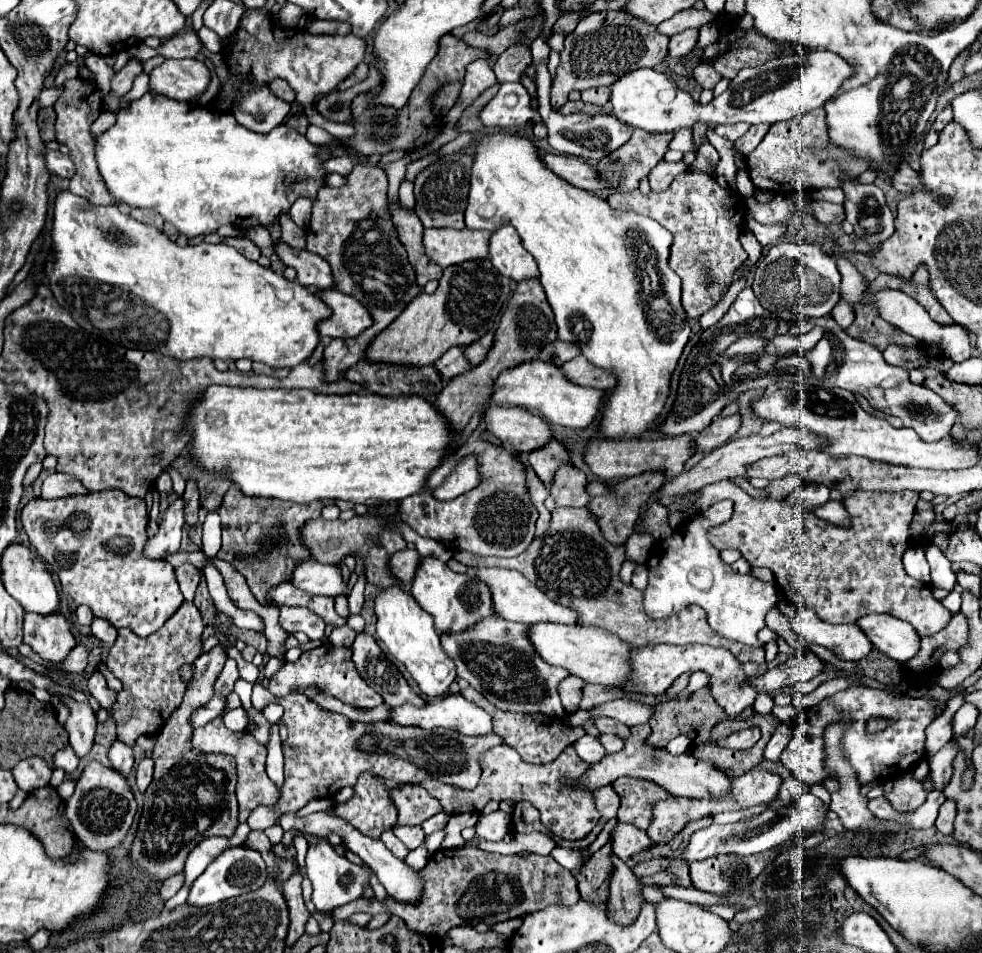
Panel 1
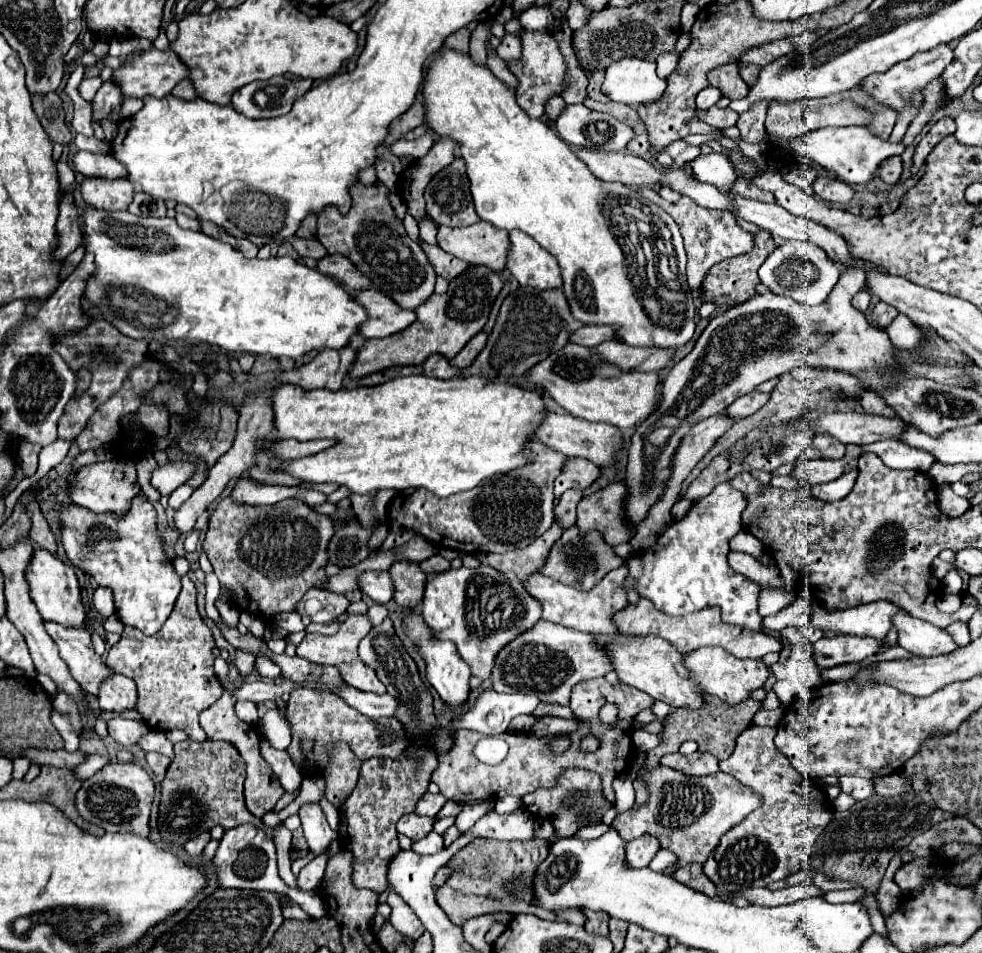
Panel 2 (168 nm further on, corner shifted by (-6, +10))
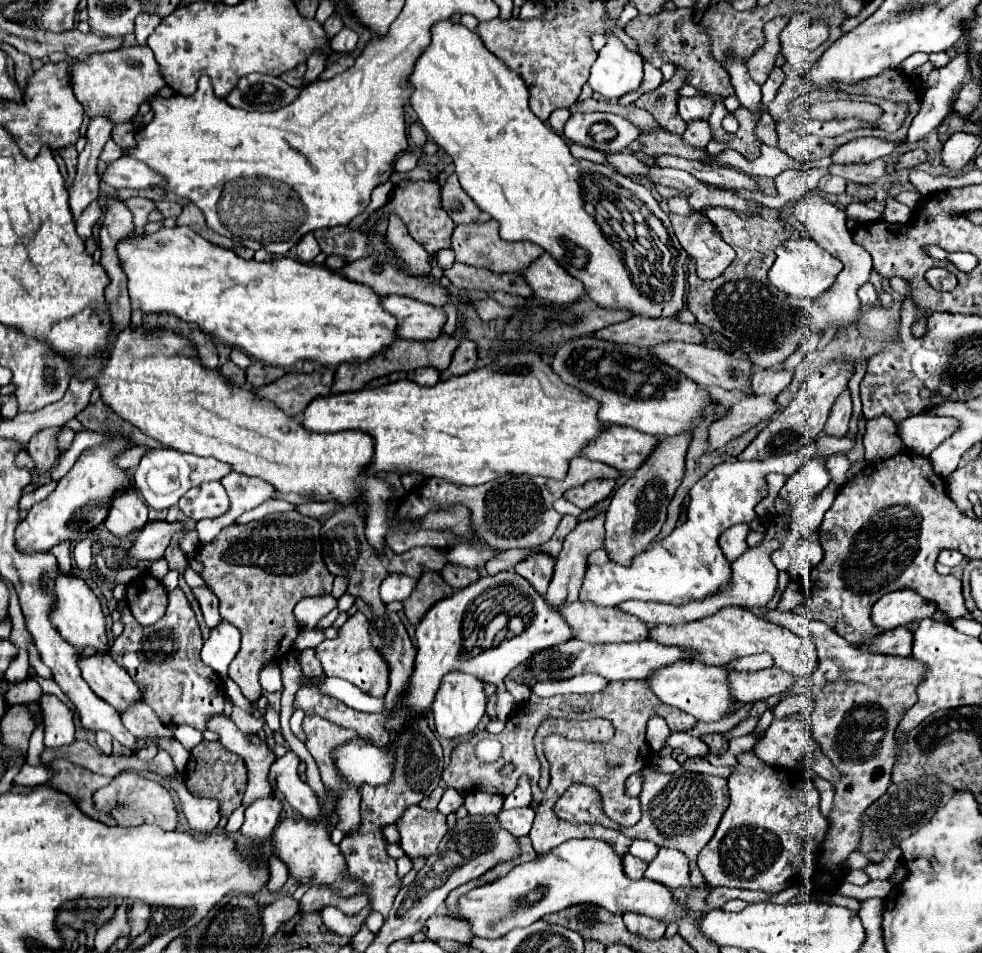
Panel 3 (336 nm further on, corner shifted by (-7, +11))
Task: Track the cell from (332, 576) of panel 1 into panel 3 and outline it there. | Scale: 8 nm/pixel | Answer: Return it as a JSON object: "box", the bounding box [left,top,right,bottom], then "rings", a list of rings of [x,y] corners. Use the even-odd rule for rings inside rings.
{"box":[380,575,418,603],"rings":[[[388,575],[382,581],[382,587],[380,587],[382,601],[384,603],[392,603],[392,601],[404,601],[404,599],[408,599],[410,593],[414,591],[416,583],[418,583],[416,579],[406,577],[406,575]]]}

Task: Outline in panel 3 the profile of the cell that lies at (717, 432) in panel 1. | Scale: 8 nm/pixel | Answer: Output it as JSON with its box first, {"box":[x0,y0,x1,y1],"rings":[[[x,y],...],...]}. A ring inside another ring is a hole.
{"box":[752,369,792,395],"rings":[[[758,369],[752,377],[752,391],[756,395],[778,395],[784,387],[788,387],[792,381],[792,373],[780,369],[780,371],[772,371],[772,369]]]}

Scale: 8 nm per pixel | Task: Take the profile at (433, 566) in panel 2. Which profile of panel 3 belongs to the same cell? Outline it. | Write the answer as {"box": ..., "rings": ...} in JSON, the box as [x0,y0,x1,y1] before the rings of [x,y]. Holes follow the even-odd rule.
{"box":[442,565,480,589],"rings":[[[446,565],[444,571],[442,571],[442,577],[452,589],[462,589],[462,587],[468,587],[474,581],[478,581],[480,575],[474,569],[464,569],[464,567],[458,567],[458,565]]]}

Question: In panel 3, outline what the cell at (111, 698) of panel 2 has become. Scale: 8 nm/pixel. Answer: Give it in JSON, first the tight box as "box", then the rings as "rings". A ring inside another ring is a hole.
{"box":[122,703,174,739],"rings":[[[136,703],[124,711],[122,723],[136,739],[172,739],[174,729],[160,723],[156,713],[146,703]]]}

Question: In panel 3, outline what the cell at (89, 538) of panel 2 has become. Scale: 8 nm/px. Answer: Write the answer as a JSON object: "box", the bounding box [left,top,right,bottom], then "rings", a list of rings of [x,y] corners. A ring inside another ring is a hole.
{"box":[126,573,168,625],"rings":[[[142,573],[138,579],[130,581],[126,591],[126,603],[140,625],[154,625],[166,611],[168,593],[158,579],[150,573]]]}

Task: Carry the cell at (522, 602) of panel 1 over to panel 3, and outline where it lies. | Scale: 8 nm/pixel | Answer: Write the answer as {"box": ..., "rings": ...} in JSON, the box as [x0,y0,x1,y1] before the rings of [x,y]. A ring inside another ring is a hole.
{"box":[560,601,650,643],"rings":[[[574,601],[570,605],[564,605],[560,609],[560,615],[566,619],[566,623],[572,627],[578,639],[588,643],[632,643],[632,641],[646,641],[650,639],[650,629],[640,619],[622,613],[616,607],[598,607],[592,603]]]}

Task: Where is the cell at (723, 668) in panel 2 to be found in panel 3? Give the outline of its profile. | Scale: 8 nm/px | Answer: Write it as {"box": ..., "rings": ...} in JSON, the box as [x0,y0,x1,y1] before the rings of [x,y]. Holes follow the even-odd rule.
{"box":[728,667,798,703],"rings":[[[770,667],[756,673],[728,673],[732,695],[740,703],[756,703],[762,699],[770,699],[774,695],[788,693],[792,685],[798,681],[792,673],[784,673],[778,667]]]}

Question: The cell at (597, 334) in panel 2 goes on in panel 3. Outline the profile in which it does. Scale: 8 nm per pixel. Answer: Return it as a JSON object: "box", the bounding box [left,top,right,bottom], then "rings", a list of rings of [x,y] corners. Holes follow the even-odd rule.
{"box":[595,317,704,347],"rings":[[[632,317],[628,321],[610,325],[595,333],[599,339],[612,343],[632,343],[638,347],[654,347],[666,341],[684,341],[684,343],[704,343],[704,333],[696,325],[680,323],[678,317]]]}

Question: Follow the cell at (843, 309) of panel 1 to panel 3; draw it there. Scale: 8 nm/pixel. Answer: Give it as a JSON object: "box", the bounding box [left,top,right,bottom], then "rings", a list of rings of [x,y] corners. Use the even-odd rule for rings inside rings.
{"box":[858,283,878,305],"rings":[[[864,283],[864,287],[858,289],[858,299],[860,299],[862,305],[872,305],[878,299],[876,289],[872,287],[872,283]]]}

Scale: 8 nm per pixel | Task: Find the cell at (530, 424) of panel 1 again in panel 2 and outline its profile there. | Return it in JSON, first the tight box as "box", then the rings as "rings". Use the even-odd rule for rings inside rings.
{"box":[533,412,623,466],"rings":[[[547,412],[543,424],[537,426],[533,438],[543,442],[545,446],[549,446],[551,450],[557,450],[557,452],[561,452],[565,456],[587,458],[597,466],[609,466],[613,462],[615,450],[623,442],[619,428],[615,428],[611,424],[587,422],[587,420],[579,420],[579,418],[571,416],[571,414],[557,414],[557,412]]]}

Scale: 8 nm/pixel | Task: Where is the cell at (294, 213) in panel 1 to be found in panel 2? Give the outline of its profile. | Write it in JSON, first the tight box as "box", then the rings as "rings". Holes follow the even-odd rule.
{"box":[297,214,317,238],"rings":[[[317,214],[307,216],[307,218],[303,220],[303,226],[299,226],[297,236],[301,236],[301,238],[311,238],[311,236],[315,236],[315,224],[317,224]]]}

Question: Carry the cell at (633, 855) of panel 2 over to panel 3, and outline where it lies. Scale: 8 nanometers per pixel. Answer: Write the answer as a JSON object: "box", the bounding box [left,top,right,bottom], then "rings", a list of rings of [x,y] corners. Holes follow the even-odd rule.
{"box":[622,853,648,879],"rings":[[[630,853],[622,859],[622,865],[624,865],[624,873],[626,873],[630,879],[640,879],[640,877],[644,877],[644,871],[646,871],[646,867],[648,867],[642,859],[638,859],[638,857],[630,855]]]}

